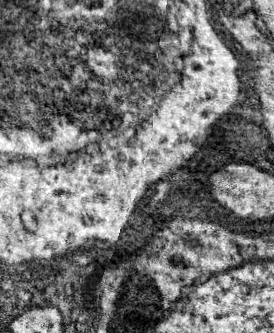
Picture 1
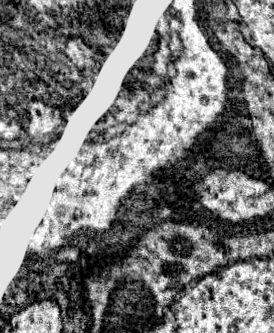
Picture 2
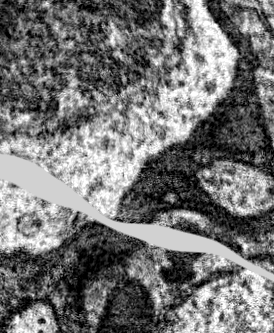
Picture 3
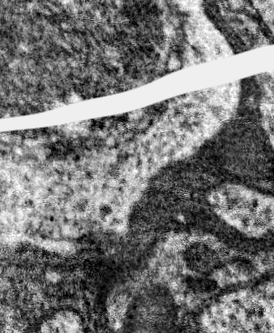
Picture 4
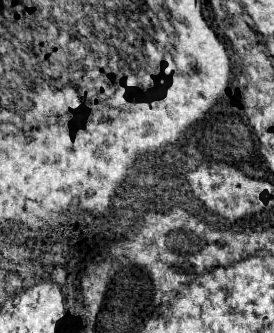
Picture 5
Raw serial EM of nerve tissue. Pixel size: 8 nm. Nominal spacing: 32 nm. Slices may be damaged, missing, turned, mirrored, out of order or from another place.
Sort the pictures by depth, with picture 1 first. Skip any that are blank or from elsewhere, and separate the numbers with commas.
1, 2, 3, 4, 5

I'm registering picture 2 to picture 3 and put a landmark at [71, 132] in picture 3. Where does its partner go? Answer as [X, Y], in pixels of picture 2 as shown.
[42, 144]

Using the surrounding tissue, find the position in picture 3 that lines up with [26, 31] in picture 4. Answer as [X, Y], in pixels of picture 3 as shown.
[26, 17]

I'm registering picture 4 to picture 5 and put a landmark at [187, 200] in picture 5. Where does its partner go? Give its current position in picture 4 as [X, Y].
[203, 215]

